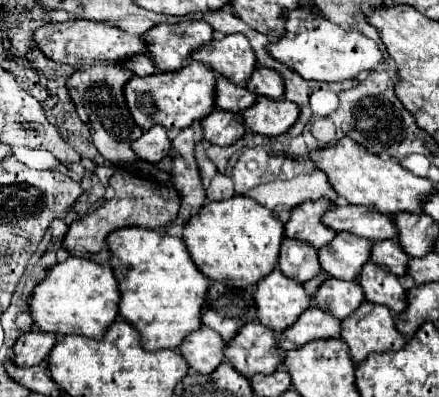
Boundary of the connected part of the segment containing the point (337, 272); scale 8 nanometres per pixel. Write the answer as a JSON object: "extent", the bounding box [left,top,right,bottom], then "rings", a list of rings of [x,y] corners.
{"extent":[319,231,373,281],"rings":[[[341,231],[329,245],[319,249],[319,261],[329,277],[357,281],[361,267],[371,257],[371,247],[373,243],[369,239]]]}

